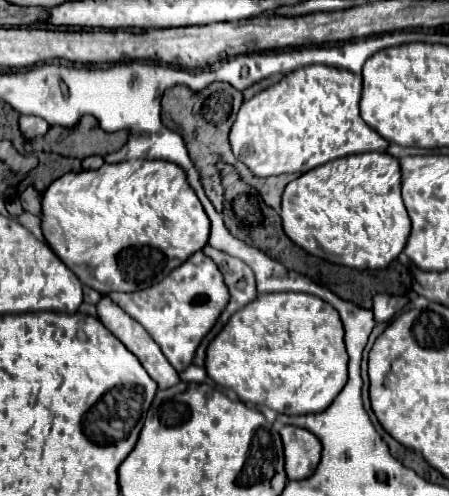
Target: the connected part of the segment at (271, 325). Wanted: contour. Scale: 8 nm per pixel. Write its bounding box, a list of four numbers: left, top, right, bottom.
[206,292,348,414]

